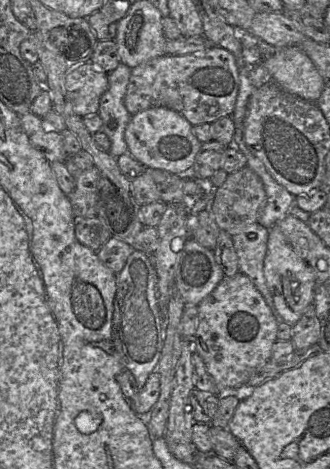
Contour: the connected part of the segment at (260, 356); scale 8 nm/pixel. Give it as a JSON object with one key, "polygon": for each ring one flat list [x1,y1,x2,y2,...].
{"polygon":[[240,272,231,277,224,276,197,307,197,329,193,338,196,352,203,360,206,371,217,384,219,393,246,385,255,370,270,360,272,347,277,341,278,322,270,307,249,277]]}

